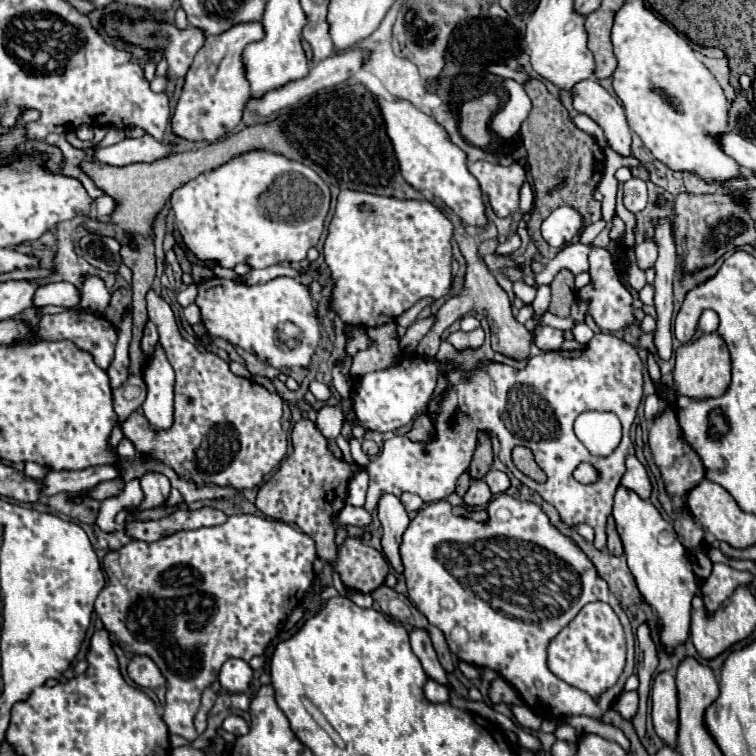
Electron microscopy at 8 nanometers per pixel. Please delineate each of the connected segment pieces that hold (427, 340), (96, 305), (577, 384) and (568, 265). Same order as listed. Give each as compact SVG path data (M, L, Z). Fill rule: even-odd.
M456 223L454 239L458 241L462 255L464 255L466 261L468 261L468 273L466 273L466 281L464 281L466 291L464 291L460 297L446 301L446 303L440 307L440 311L434 313L434 319L436 319L436 321L434 321L432 329L428 331L428 335L418 343L418 347L416 347L418 355L422 355L422 357L426 357L426 359L434 359L436 353L438 353L438 349L440 349L440 335L444 333L444 329L448 329L456 319L460 319L464 313L468 313L468 311L474 309L474 311L478 311L480 315L486 317L486 321L488 321L488 325L490 325L490 331L492 331L492 349L494 349L496 353L502 353L502 355L506 355L506 357L510 357L510 359L516 359L516 361L528 359L532 335L528 333L528 329L526 329L524 325L520 325L520 323L514 319L512 309L510 309L510 299L508 299L508 295L502 291L500 285L496 287L494 275L488 271L488 267L486 267L484 263L480 263L480 259L478 259L478 245L476 245L476 241L474 241L474 237L468 235L460 223Z
M86 275L82 281L82 301L76 307L76 311L104 313L108 303L110 303L110 293L108 293L104 281L96 275Z
M598 333L594 339L584 347L584 349L574 349L574 351L548 351L538 357L528 359L528 367L522 371L514 371L508 365L502 363L484 363L474 371L472 381L462 381L458 373L450 375L450 381L454 381L450 387L444 389L442 393L442 403L440 403L440 413L436 415L436 435L434 439L424 447L420 443L412 443L408 437L392 437L384 443L380 457L372 459L368 463L368 475L370 475L370 487L366 495L364 509L374 511L378 505L380 495L392 493L400 497L404 491L420 495L426 503L442 501L448 495L454 493L456 479L468 469L472 451L476 445L476 437L480 431L488 431L490 435L496 435L500 441L500 461L506 463L506 467L514 473L516 479L520 479L526 487L534 489L544 501L554 505L562 517L564 523L576 527L578 523L586 523L596 531L596 547L604 549L606 547L606 519L612 513L612 497L614 491L620 485L620 479L624 475L624 459L626 455L634 453L634 445L630 441L630 425L634 423L636 409L642 401L642 385L644 385L644 375L642 375L642 359L638 351L626 343L624 339L618 339L610 333ZM584 411L610 411L616 413L618 419L622 421L622 441L620 447L608 457L594 457L588 453L586 447L578 441L574 435L574 419L584 413ZM516 445L526 445L534 451L538 467L548 475L546 483L534 483L530 477L522 475L510 457L510 451ZM580 463L592 463L592 467L598 471L598 481L592 485L582 485L572 477L572 471Z
M574 243L564 247L554 259L550 259L544 267L544 271L540 271L538 275L534 275L534 285L532 287L540 287L540 285L550 285L554 275L560 269L570 269L574 275L580 275L584 271L588 271L588 251L590 245L582 245L582 243Z

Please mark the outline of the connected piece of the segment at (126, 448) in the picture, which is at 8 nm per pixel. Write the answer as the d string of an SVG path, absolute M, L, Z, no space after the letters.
M124 437L120 443L118 443L118 447L116 447L116 451L118 451L118 455L122 457L122 459L126 459L126 461L130 461L134 455L136 455L136 449L134 449L134 445Z

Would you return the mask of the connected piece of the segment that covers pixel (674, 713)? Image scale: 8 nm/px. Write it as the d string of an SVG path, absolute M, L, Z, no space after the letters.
M660 673L652 685L652 725L668 747L676 747L678 735L678 691L670 673Z

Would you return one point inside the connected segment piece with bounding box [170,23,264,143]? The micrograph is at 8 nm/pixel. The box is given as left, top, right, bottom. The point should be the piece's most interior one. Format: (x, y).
(215, 93)

